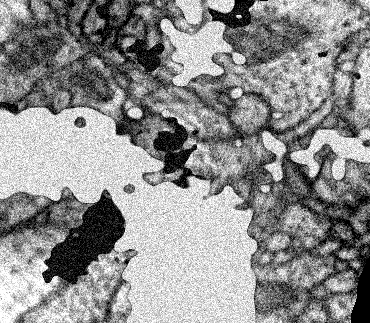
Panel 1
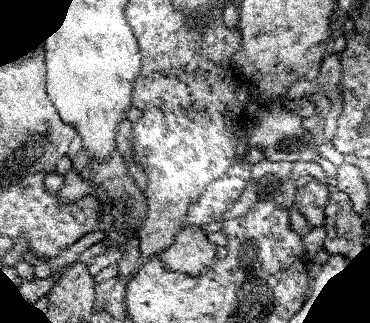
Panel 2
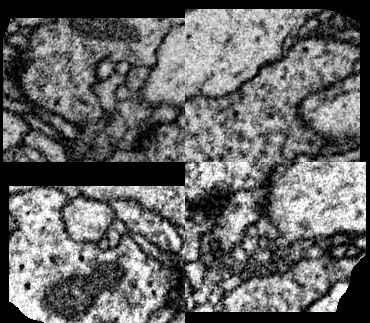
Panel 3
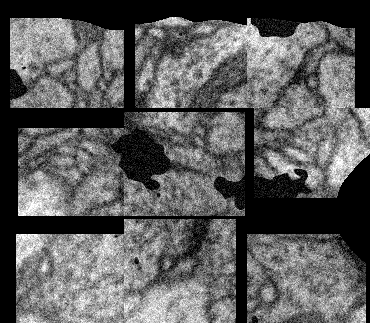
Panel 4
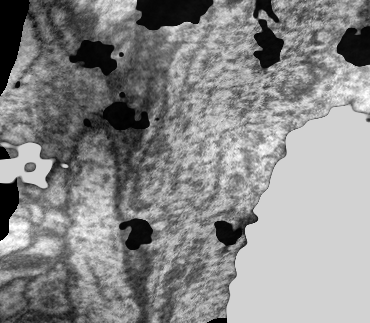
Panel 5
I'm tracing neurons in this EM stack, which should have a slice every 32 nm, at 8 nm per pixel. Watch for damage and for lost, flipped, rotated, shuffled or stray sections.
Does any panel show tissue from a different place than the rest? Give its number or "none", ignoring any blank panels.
5

